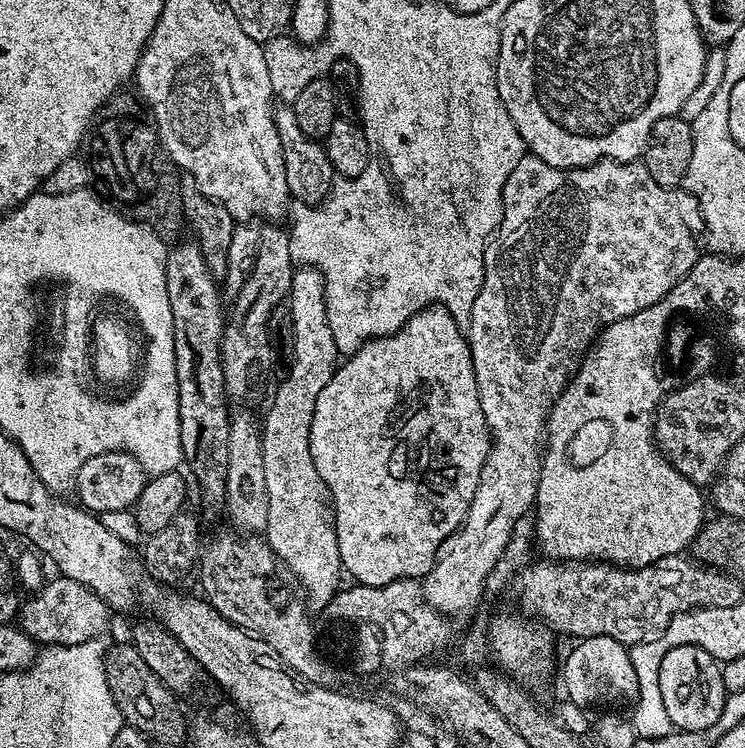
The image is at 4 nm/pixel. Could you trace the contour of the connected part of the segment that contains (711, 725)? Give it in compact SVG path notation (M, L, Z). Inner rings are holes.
M693 644L674 646L666 654L666 658L662 658L662 666L656 677L661 687L663 705L670 716L673 729L681 732L715 729L726 699L721 667L721 661Z

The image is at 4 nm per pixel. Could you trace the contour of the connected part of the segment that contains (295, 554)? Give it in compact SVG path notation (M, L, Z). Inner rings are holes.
M297 267L292 273L292 290L288 293L286 303L292 311L294 326L292 368L283 377L284 381L264 416L264 422L262 420L262 457L269 498L266 539L276 559L302 589L307 603L313 609L324 610L341 591L342 567L332 493L328 491L326 482L322 482L322 474L318 474L318 466L314 466L314 458L310 454L310 426L314 418L314 406L318 402L318 394L322 394L326 382L330 382L338 367L338 353L328 321L322 273L317 268Z

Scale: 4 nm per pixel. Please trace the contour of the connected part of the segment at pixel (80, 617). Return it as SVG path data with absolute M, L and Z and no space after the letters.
M62 575L55 579L49 579L39 591L23 601L18 613L18 627L40 646L81 644L97 639L108 624L108 605L101 596L82 586L82 582L74 582Z

